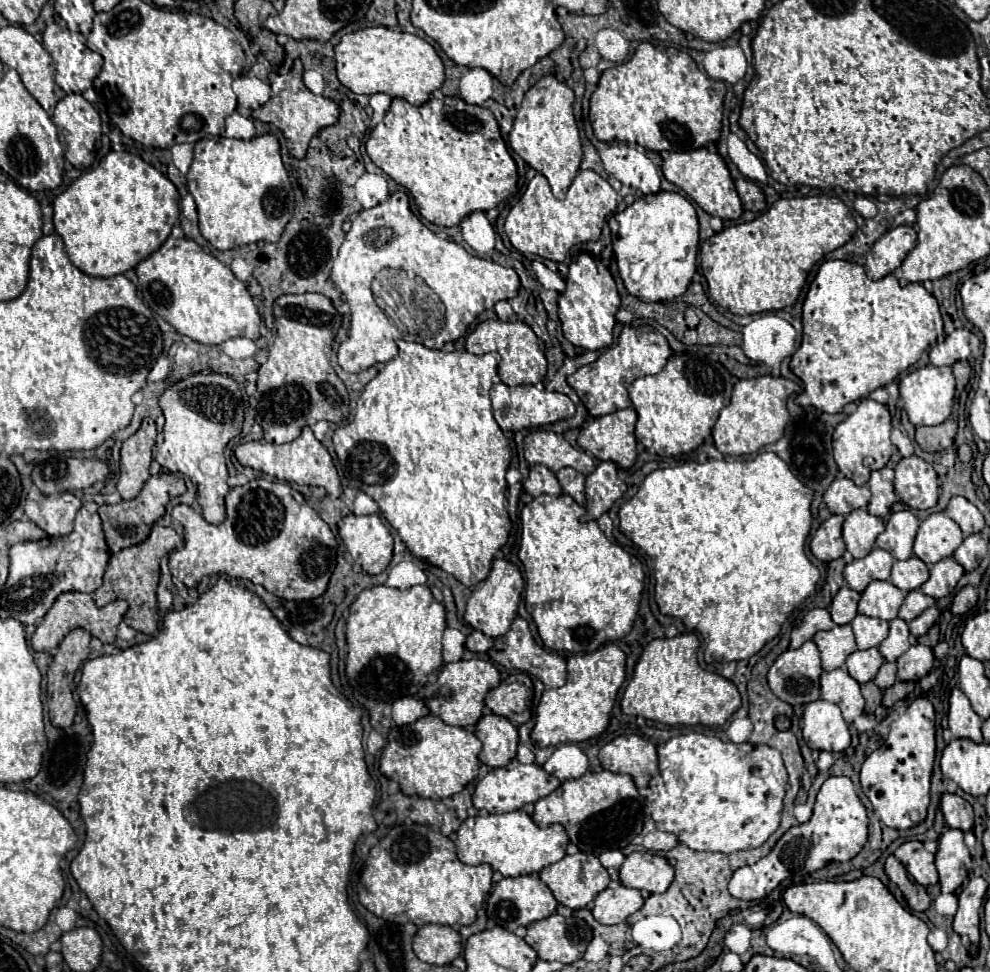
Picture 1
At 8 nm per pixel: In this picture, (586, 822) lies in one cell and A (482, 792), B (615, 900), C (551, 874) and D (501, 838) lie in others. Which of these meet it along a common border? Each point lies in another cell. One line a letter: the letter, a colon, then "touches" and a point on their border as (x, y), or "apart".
A: touches (550, 792)
B: apart
C: touches (589, 852)
D: touches (549, 825)

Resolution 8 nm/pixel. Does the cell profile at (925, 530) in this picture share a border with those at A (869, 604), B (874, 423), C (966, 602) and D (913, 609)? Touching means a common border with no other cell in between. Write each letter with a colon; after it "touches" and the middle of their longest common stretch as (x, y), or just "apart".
A: apart
B: apart
C: apart
D: apart

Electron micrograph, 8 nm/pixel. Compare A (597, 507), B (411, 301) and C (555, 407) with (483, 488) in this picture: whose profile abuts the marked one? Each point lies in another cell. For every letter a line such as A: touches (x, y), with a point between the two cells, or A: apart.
A: apart
B: touches (411, 341)
C: touches (491, 403)

